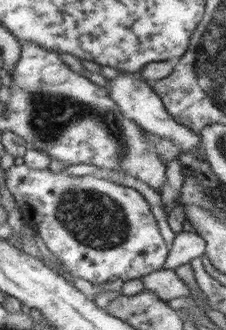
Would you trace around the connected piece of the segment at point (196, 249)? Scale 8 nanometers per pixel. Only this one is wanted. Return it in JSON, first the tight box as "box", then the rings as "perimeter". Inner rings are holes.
{"box":[164,230,206,270],"perimeter":[[[182,230],[176,233],[164,269],[175,270],[183,264],[190,263],[191,259],[201,257],[205,253],[206,244],[206,240],[196,232]]]}

